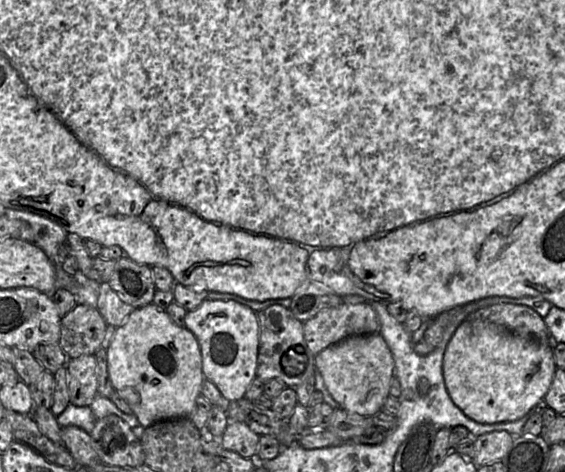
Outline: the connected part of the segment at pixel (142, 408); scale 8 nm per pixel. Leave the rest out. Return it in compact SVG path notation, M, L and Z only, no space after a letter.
M152 303L135 308L125 322L116 328L106 352L112 386L127 401L142 427L147 428L163 420L178 418L191 420L196 399L201 394L202 383L205 379L201 350L195 335L185 327L176 325L165 310Z

